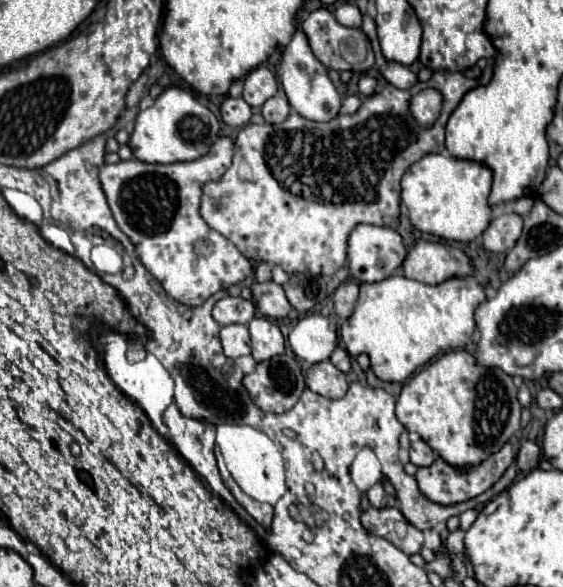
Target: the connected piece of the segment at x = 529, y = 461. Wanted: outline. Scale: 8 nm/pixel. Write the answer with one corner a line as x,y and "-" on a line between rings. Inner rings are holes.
524,441
520,451
518,451
518,457
516,457
518,469
522,473
530,473
530,471
534,471
538,467
538,461
540,461
540,447
538,447
538,443

